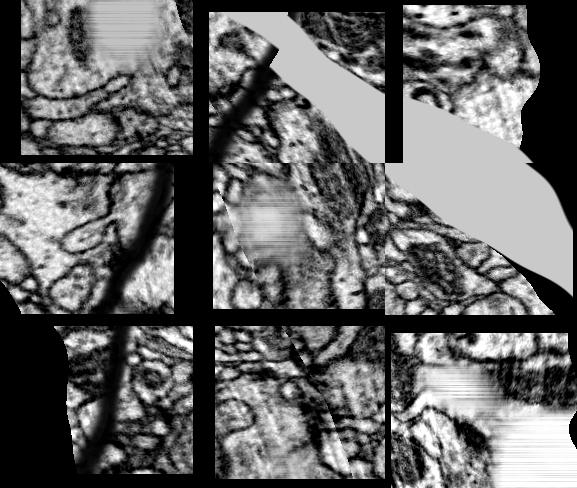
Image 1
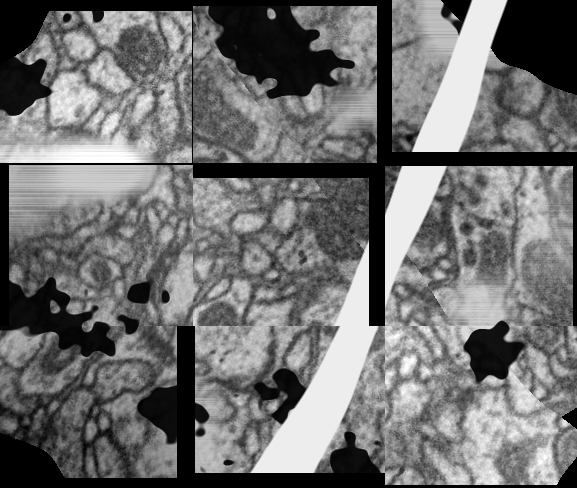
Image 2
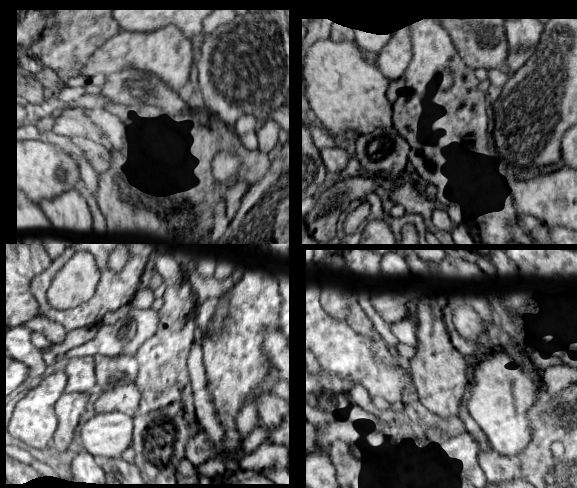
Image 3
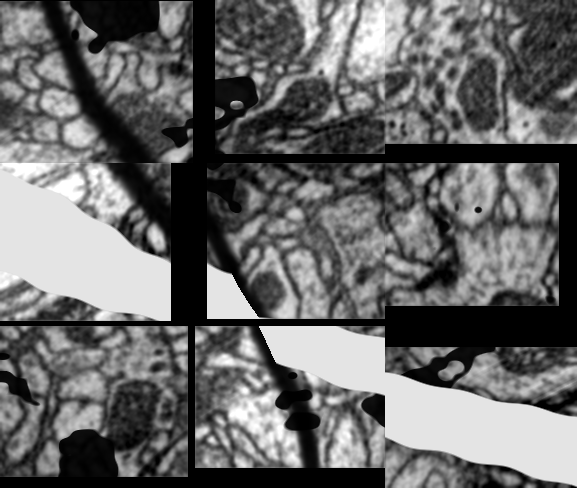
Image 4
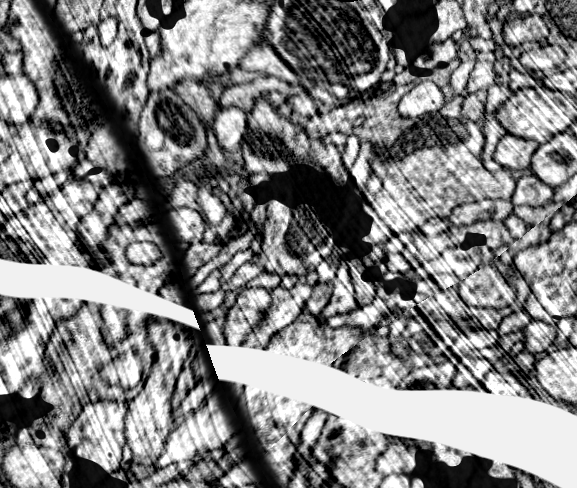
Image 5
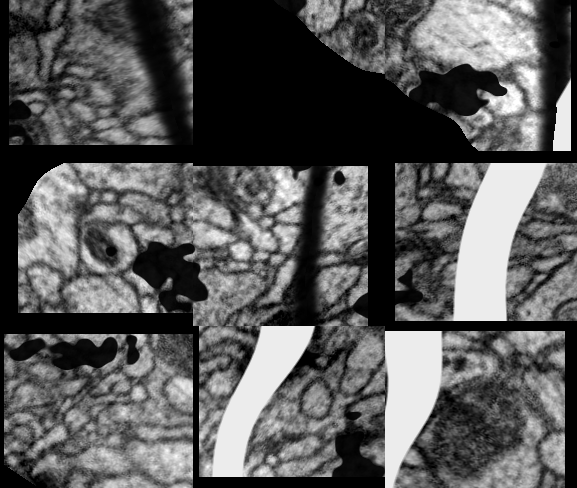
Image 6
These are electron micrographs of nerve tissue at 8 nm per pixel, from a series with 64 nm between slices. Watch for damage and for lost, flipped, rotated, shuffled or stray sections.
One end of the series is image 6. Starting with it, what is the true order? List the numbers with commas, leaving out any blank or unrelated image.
6, 5, 3, 4, 1, 2

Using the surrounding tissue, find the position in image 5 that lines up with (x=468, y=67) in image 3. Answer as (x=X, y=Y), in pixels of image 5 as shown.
(x=91, y=25)

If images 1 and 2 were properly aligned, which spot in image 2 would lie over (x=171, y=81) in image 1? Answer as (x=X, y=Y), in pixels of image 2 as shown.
(x=403, y=428)

